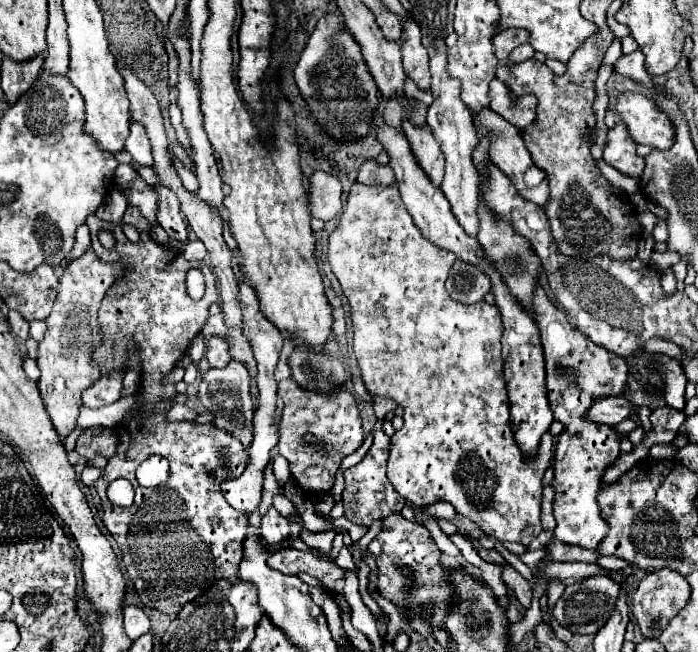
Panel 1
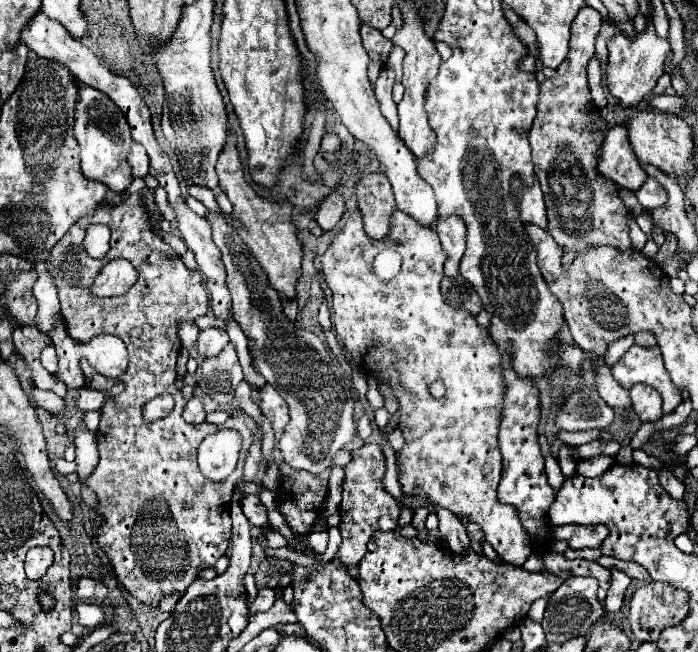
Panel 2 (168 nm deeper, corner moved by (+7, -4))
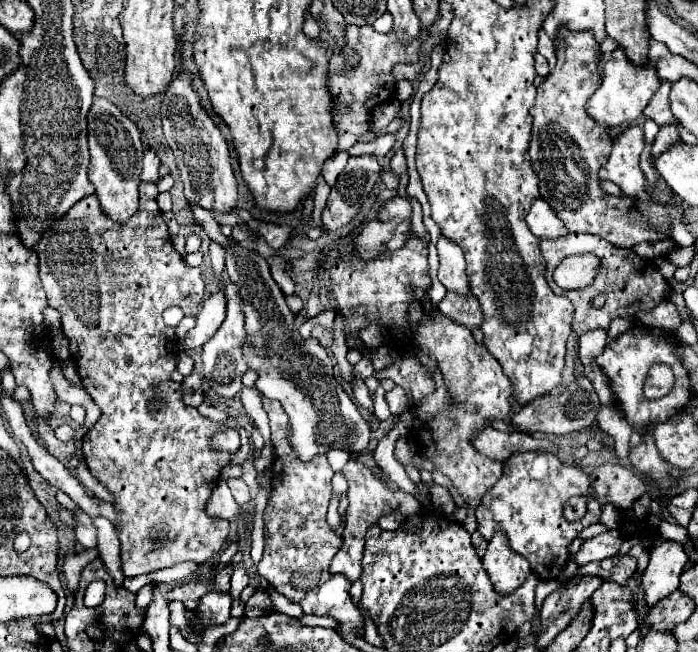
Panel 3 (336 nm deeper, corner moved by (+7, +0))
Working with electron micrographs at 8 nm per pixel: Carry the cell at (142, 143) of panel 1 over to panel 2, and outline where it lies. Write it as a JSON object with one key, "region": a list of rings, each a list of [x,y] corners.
{"region":[[[133,143],[131,153],[127,157],[127,163],[133,169],[133,177],[145,177],[147,175],[147,171],[149,171],[149,159],[147,159],[147,153],[143,151],[143,145]]]}

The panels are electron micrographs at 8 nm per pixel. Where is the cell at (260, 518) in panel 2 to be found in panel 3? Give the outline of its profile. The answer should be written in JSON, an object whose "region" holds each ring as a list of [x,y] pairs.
{"region":[[[229,479],[227,485],[229,485],[231,495],[235,497],[235,501],[237,501],[239,505],[247,505],[247,503],[249,503],[251,495],[249,495],[249,487],[245,485],[243,479]]]}

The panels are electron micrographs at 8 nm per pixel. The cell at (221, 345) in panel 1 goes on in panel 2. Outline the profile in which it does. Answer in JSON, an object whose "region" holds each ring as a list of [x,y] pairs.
{"region":[[[213,327],[213,329],[205,329],[199,333],[197,349],[205,359],[209,359],[209,357],[217,357],[223,351],[223,347],[227,347],[227,343],[229,343],[227,333]]]}

